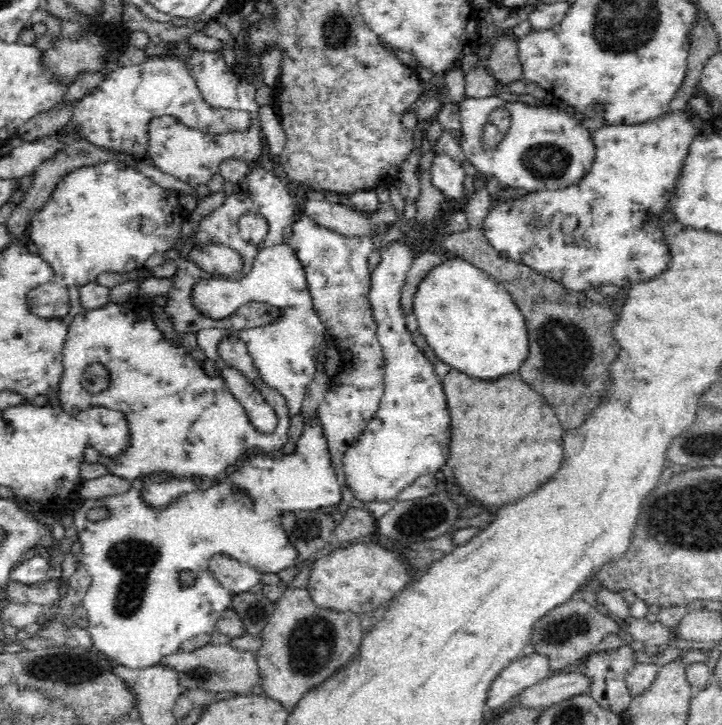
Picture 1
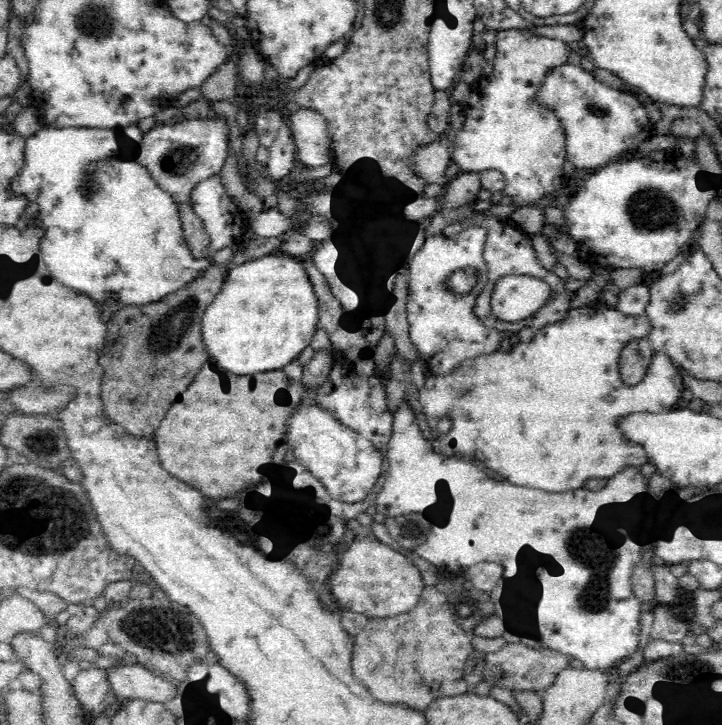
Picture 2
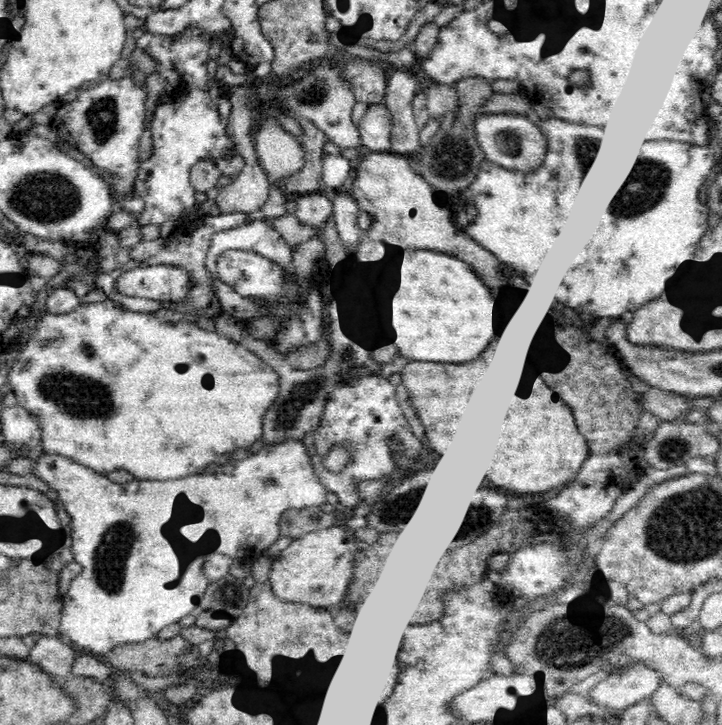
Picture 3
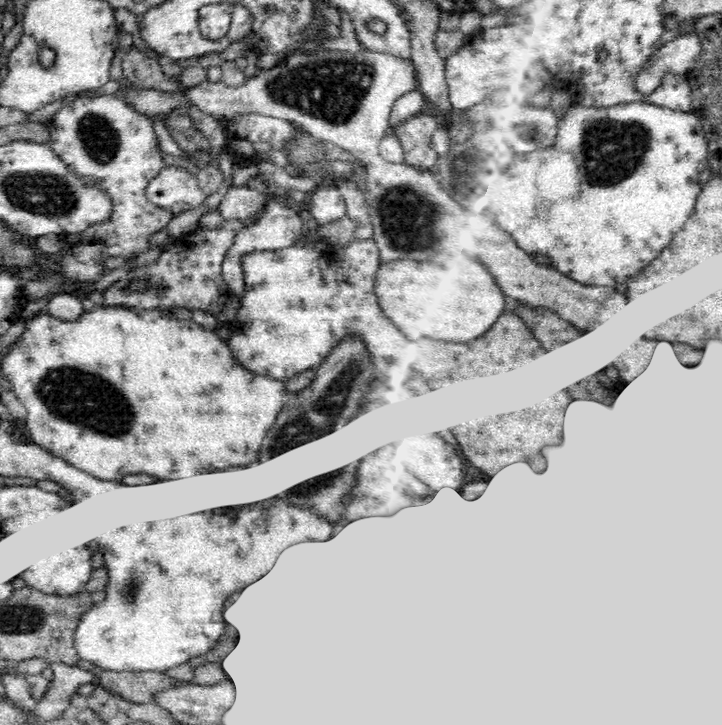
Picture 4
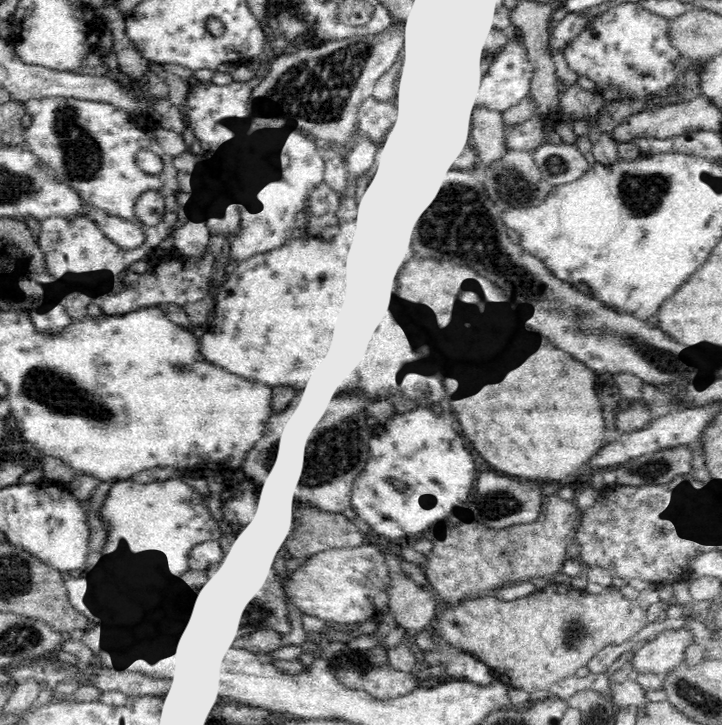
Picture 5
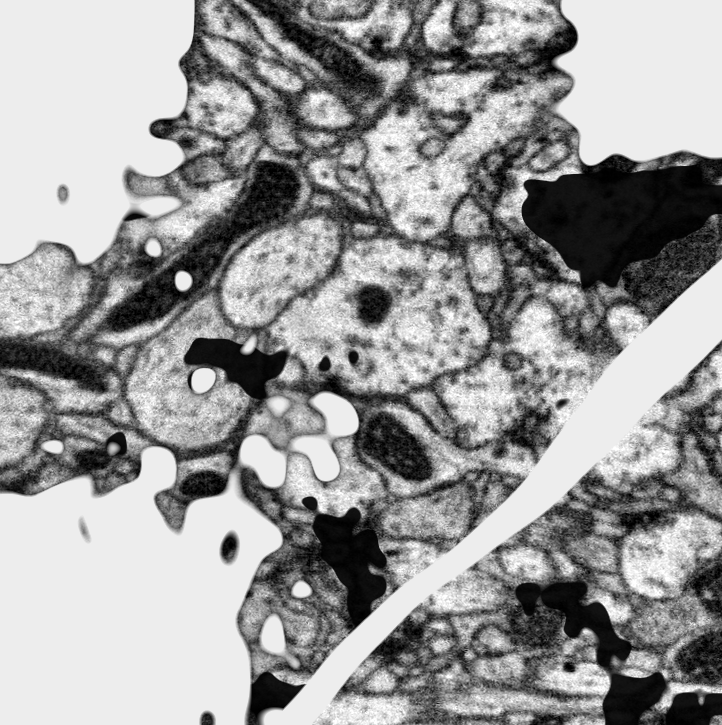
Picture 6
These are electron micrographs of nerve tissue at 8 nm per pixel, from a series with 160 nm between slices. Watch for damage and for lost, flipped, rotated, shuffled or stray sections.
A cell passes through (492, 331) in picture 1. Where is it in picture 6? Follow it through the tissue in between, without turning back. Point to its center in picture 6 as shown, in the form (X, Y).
(265, 272)

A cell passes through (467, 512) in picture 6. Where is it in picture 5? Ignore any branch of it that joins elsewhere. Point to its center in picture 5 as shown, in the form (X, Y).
(317, 531)

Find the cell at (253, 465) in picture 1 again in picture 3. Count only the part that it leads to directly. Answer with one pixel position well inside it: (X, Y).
(142, 548)

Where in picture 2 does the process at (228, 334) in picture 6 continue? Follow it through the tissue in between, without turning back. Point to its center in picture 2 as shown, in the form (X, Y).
(219, 436)

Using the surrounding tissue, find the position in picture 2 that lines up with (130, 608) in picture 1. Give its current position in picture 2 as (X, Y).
(591, 608)

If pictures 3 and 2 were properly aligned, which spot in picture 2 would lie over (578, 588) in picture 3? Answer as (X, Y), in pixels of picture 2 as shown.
(160, 580)

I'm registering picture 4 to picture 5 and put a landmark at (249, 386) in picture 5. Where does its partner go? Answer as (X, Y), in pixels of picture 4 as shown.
(254, 387)

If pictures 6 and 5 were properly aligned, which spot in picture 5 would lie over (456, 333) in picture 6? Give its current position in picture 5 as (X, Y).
(233, 339)

